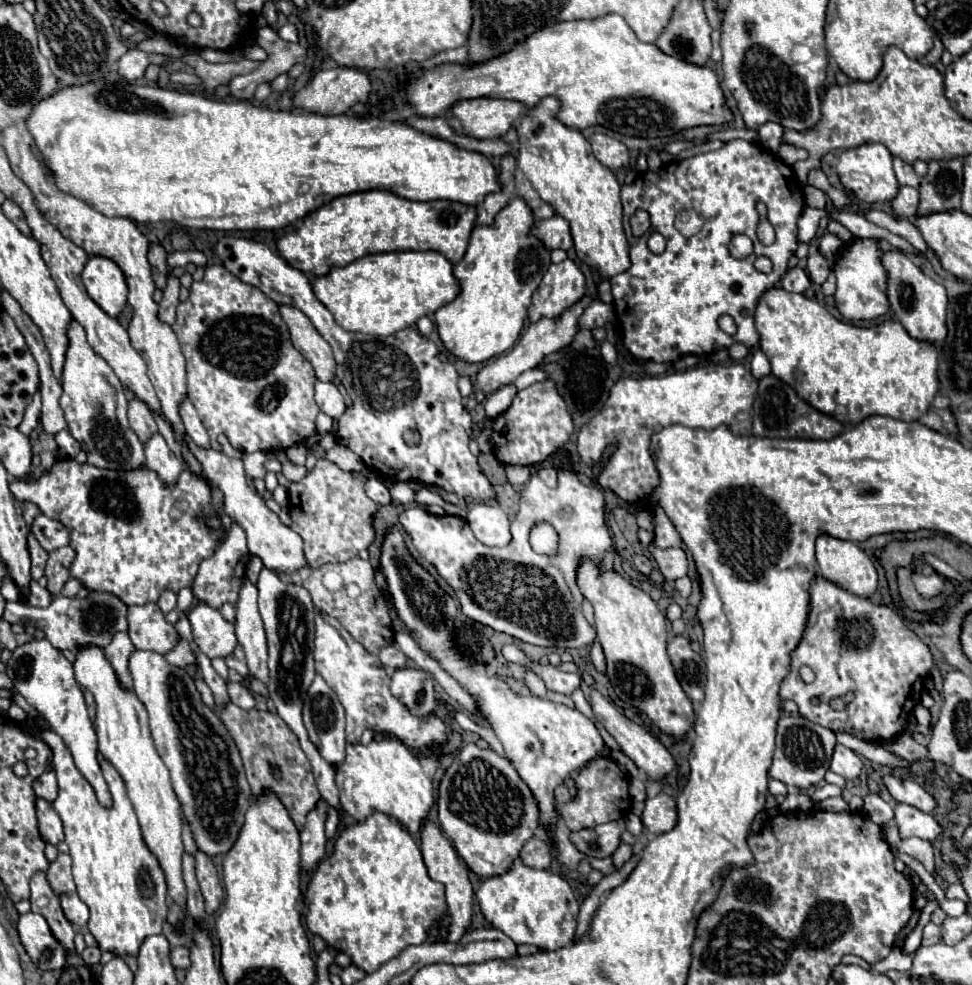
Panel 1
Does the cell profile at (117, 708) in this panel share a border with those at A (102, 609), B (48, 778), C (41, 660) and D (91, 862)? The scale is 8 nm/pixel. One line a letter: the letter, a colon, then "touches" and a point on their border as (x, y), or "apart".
A: touches (87, 645)
B: apart
C: touches (76, 679)
D: touches (140, 828)

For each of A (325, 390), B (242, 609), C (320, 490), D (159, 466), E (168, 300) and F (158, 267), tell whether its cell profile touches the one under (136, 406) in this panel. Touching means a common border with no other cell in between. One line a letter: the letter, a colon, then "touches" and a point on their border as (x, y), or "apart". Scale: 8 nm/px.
A: apart
B: apart
C: apart
D: touches (150, 436)
E: apart
F: apart

